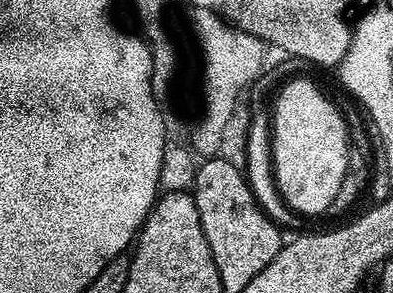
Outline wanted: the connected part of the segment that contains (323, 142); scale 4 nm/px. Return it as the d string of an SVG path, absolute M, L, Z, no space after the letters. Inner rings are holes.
M292 77L278 88L273 109L273 170L274 180L282 199L300 216L327 213L333 197L347 172L348 127L338 106L323 96L323 91L307 77Z

